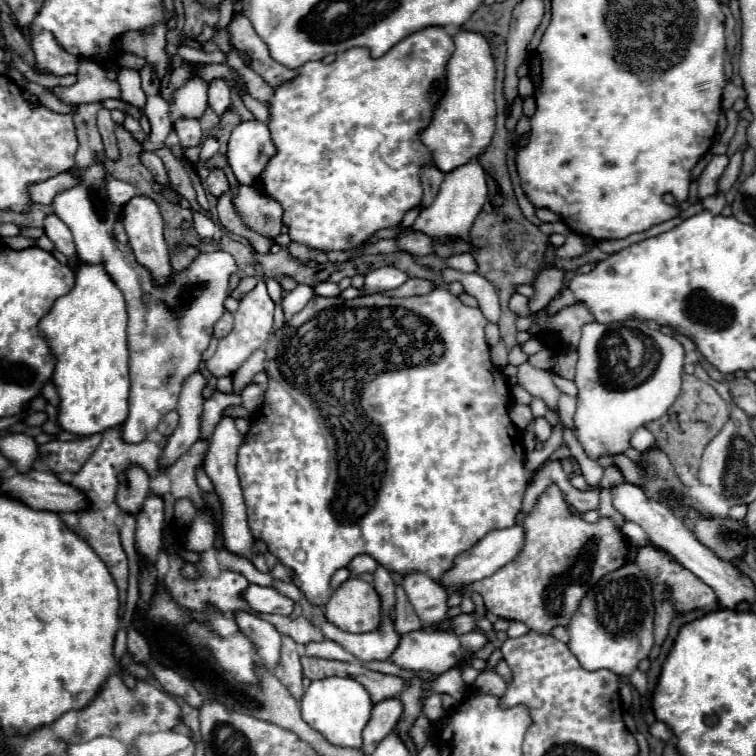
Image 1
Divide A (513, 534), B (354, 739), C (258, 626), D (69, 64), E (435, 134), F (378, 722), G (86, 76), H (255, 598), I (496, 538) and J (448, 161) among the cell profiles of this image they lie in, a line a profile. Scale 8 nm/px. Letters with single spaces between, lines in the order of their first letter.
A I
B
C
D
E J
F
G
H

